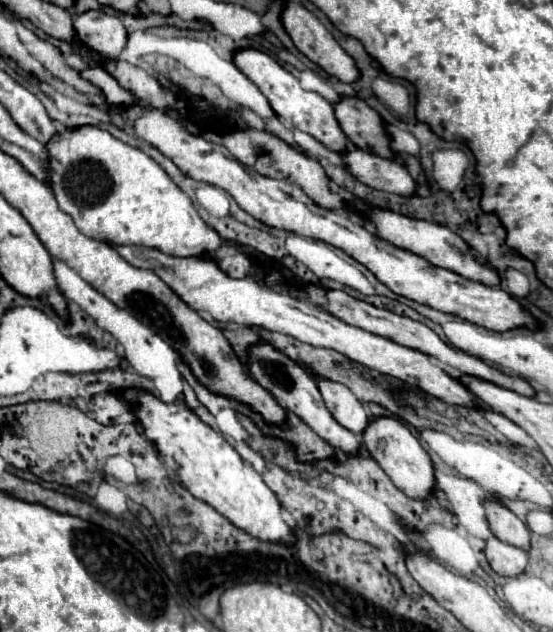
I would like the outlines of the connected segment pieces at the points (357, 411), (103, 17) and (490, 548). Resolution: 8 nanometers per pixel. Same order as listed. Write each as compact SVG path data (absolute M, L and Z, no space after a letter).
M309 374L309 376L317 382L319 392L323 396L329 412L333 414L333 418L343 428L361 434L369 422L369 414L363 410L361 402L353 396L353 392L345 384L333 382L325 376L319 376L319 374Z
M87 10L73 20L75 42L101 58L117 58L127 42L127 30L117 16L101 10Z
M491 536L487 540L487 548L485 548L487 560L491 564L491 568L501 574L501 576L517 576L525 570L527 566L527 550L511 546L507 542L497 540L495 536Z

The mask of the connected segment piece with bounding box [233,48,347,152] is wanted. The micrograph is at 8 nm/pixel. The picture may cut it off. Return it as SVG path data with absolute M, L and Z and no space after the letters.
M241 48L233 54L233 62L261 90L261 94L269 100L271 108L275 110L275 114L279 118L283 118L285 122L291 122L295 128L311 134L313 138L317 138L321 144L325 144L333 152L343 152L347 148L347 138L345 138L343 130L339 128L339 122L333 114L333 104L327 102L317 92L303 90L299 86L299 80L291 72L287 72L283 66L279 66L269 54L255 50L255 48Z

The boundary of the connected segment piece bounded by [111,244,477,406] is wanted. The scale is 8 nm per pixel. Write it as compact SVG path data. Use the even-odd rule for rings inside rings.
M111 244L121 258L125 258L131 266L143 268L143 270L153 270L185 304L189 304L193 310L207 312L213 320L217 322L235 322L239 326L259 326L271 332L283 332L289 334L301 342L309 342L311 346L325 346L331 350L337 350L345 354L347 358L363 364L365 368L377 370L381 374L399 378L411 386L421 388L423 392L441 398L447 404L459 404L459 406L477 406L475 396L459 382L462 376L459 370L449 368L443 362L431 360L427 354L405 348L401 344L395 344L393 340L381 338L377 334L371 334L367 330L355 328L351 324L345 324L331 316L329 312L317 310L317 306L297 300L291 294L285 292L275 292L267 288L265 284L259 284L253 276L245 278L231 278L227 272L219 268L219 264L209 256L189 256L189 258L179 258L179 256L169 256L163 254L157 248L141 248L141 246L115 246Z

